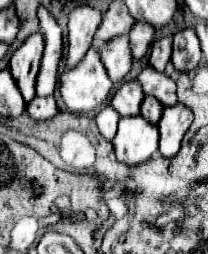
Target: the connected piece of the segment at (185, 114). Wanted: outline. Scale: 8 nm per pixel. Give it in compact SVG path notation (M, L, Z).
M182 103L164 109L158 121L160 131L160 153L162 157L174 157L180 151L180 141L192 123L192 111Z

